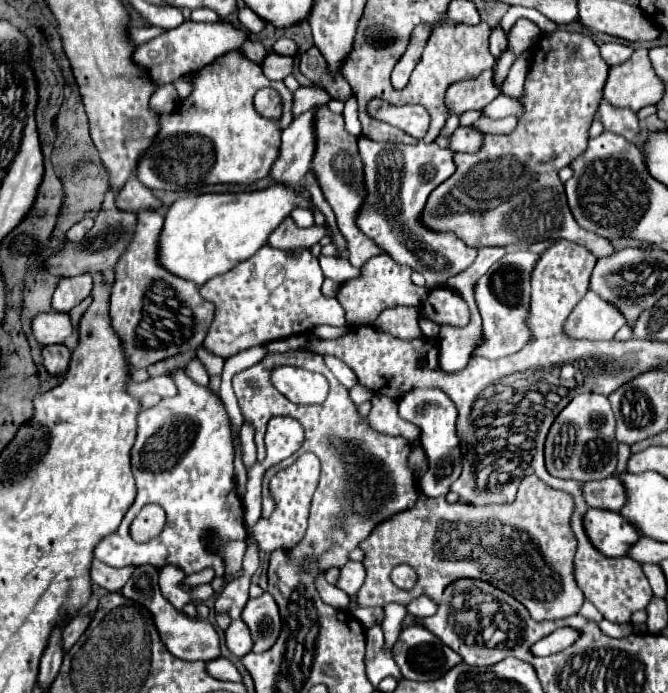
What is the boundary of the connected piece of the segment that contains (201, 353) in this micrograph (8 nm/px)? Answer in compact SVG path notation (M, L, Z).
M202 346L196 350L196 356L204 362L204 366L206 366L206 370L208 370L210 376L214 376L214 374L220 376L222 366L224 366L224 360L220 356L210 356L210 352L206 352Z

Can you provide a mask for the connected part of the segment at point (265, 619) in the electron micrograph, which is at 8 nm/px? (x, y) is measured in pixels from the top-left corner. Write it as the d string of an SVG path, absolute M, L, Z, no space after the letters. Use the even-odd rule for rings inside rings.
M264 592L260 598L250 598L242 610L242 620L250 628L254 652L266 652L274 646L274 640L280 636L282 620L278 612L278 604L274 598Z

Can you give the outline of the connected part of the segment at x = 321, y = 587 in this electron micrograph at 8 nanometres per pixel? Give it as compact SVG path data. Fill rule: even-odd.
M318 574L314 582L316 582L316 588L318 588L320 598L322 598L326 604L330 604L330 606L334 606L334 608L338 608L338 610L346 610L346 608L348 608L348 596L346 596L342 590L338 590L336 586L328 584L326 578L324 578L324 574Z

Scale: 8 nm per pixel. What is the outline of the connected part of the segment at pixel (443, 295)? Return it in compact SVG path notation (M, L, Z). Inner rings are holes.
M434 288L428 294L428 300L422 304L424 316L438 324L464 326L468 324L468 308L462 298L446 288Z

